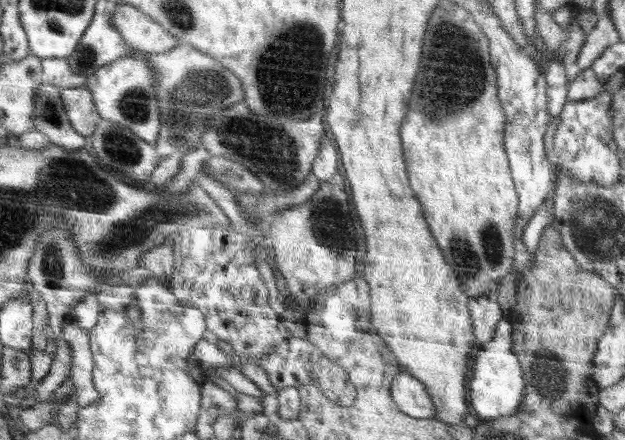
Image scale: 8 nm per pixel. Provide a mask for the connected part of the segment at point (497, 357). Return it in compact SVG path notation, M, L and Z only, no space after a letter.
M504 315L498 321L494 336L488 343L482 344L474 362L472 380L470 380L470 404L474 412L484 420L496 420L500 417L516 415L524 392L524 378L518 356L514 352L512 325Z

